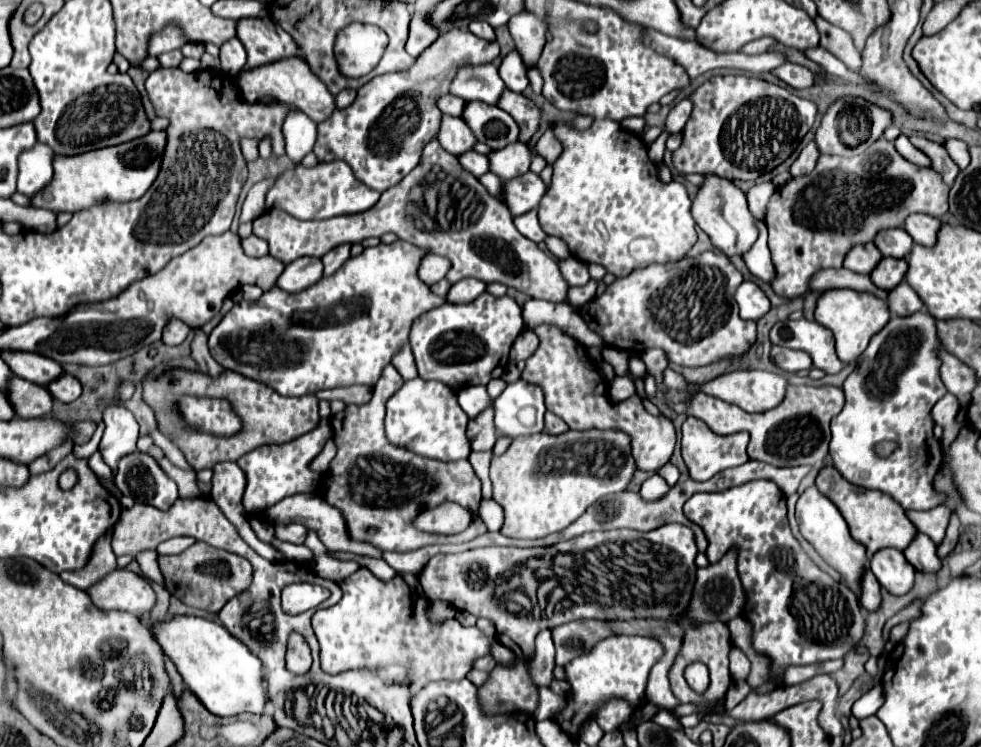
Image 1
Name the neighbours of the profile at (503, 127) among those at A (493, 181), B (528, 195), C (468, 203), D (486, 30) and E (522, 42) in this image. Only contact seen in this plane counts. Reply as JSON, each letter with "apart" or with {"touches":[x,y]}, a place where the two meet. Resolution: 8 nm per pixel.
{"A":"apart","B":"apart","C":"apart","D":"apart","E":"apart"}

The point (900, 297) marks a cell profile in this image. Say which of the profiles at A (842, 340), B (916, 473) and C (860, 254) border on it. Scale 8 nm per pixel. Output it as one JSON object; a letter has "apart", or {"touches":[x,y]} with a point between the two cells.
{"A":{"touches":[887,307]},"B":{"touches":[907,314]},"C":"apart"}

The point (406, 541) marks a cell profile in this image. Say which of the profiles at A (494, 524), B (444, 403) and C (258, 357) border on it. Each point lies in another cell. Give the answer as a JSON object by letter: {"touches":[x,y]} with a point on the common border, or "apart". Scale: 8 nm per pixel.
{"A":{"touches":[479,516]},"B":{"touches":[406,448]},"C":{"touches":[380,374]}}

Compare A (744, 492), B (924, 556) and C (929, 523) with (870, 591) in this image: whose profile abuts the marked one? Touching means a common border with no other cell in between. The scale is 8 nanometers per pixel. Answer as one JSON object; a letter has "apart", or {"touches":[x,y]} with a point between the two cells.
{"A":{"touches":[861,606]},"B":"apart","C":"apart"}

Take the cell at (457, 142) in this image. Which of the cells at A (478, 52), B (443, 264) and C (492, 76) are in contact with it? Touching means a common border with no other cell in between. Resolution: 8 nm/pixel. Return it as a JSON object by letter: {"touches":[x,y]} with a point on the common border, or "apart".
{"A":{"touches":[438,125]},"B":"apart","C":"apart"}

